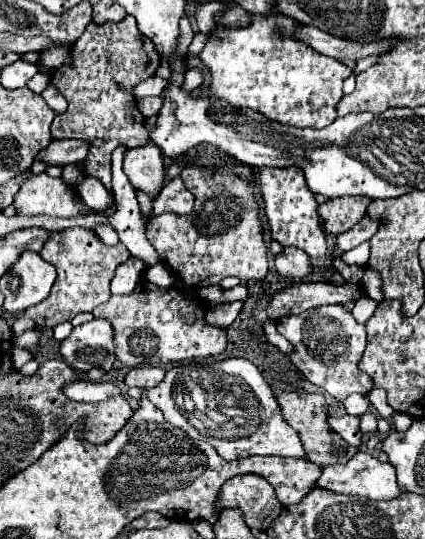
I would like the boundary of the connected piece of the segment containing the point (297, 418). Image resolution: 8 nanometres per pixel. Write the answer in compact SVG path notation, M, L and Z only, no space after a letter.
M278 391L276 401L280 405L282 417L288 421L288 425L292 429L296 429L296 433L300 435L302 447L306 451L306 457L310 461L314 461L316 465L336 465L336 463L348 463L352 459L352 455L358 451L356 447L348 445L330 425L328 425L328 405L326 399L322 395L300 395L296 391Z

